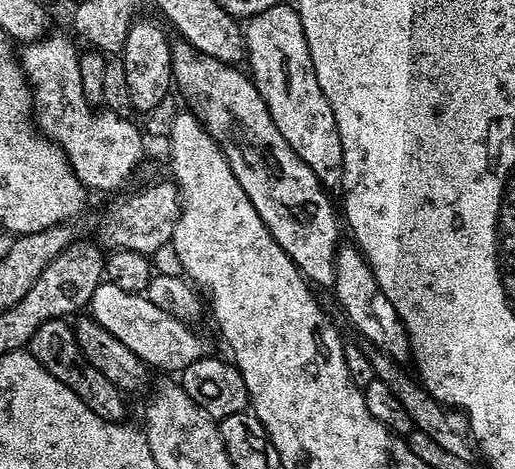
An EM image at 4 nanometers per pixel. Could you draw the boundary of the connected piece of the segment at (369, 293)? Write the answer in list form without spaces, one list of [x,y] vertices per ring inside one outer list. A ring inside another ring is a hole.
[[[354,244],[340,245],[335,251],[335,285],[333,293],[339,297],[339,306],[347,317],[347,322],[364,338],[364,343],[372,342],[380,354],[387,354],[393,361],[406,363],[411,358],[411,341],[405,324],[399,318],[397,308],[389,304],[389,296],[381,292],[371,271],[371,265]]]

